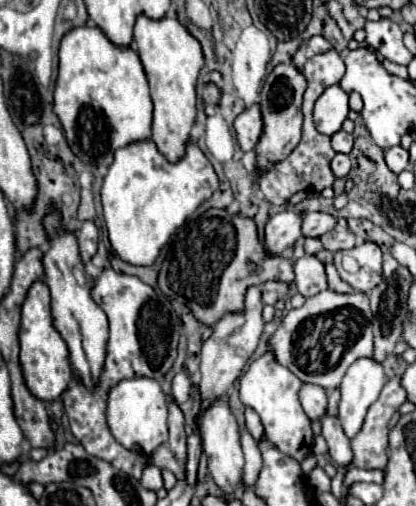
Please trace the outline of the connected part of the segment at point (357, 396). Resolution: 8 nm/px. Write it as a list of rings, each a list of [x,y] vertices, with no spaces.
[[[374,356],[358,358],[344,374],[340,392],[340,412],[338,418],[348,438],[354,438],[364,422],[366,410],[380,396],[382,386],[386,384],[384,368]]]

